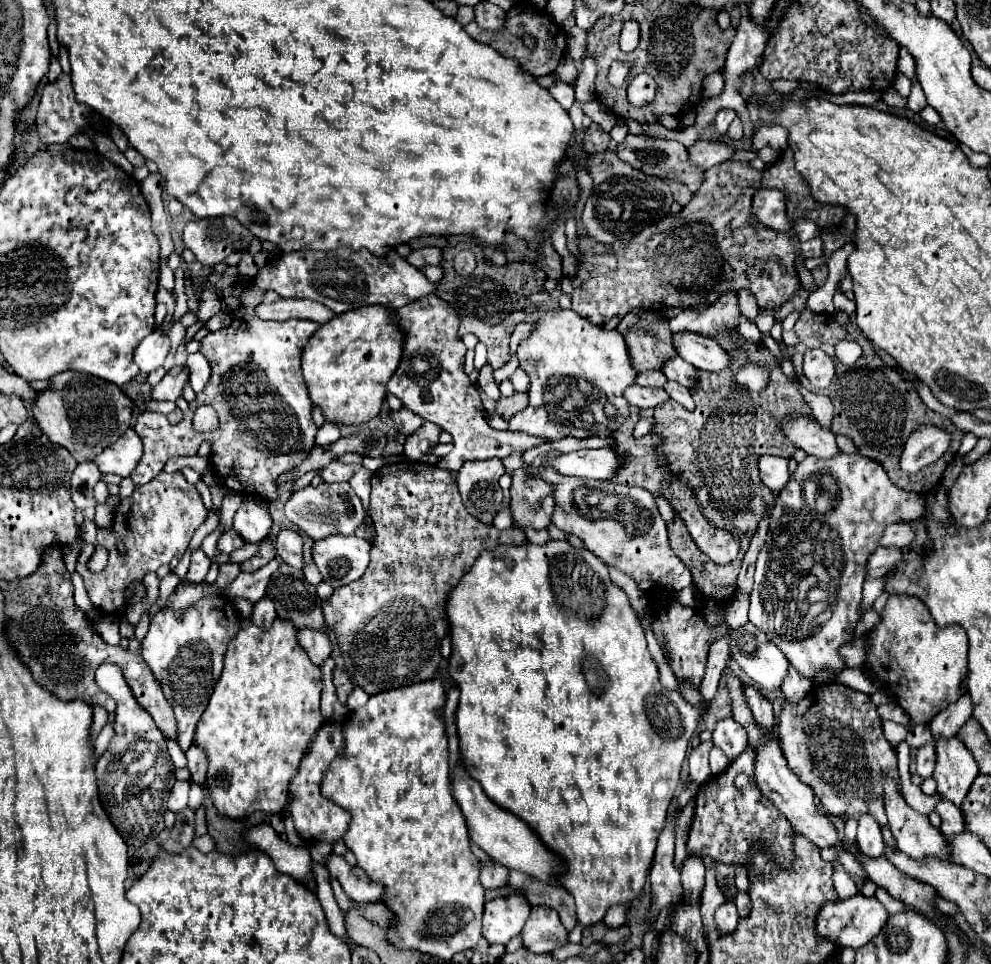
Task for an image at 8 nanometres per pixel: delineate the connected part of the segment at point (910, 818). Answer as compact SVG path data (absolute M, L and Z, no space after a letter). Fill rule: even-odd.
M882 777L882 787L884 787L884 809L886 809L888 825L890 825L894 839L896 839L898 849L904 851L908 857L912 857L916 861L922 861L926 855L932 855L932 857L946 861L948 859L948 843L942 837L942 833L930 825L926 815L920 815L918 811L910 809L910 805L898 793L896 781L890 781L890 777Z

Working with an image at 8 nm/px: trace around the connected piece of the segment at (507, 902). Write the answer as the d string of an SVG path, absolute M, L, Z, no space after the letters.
M522 895L496 897L484 909L484 937L488 943L506 945L514 935L520 935L530 913L530 903Z

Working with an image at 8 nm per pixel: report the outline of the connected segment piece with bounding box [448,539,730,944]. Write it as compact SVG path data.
M548 539L544 545L534 545L530 541L524 541L524 545L500 545L500 549L484 551L476 559L476 565L472 565L472 569L464 575L464 581L460 581L460 585L456 585L456 589L448 595L448 625L452 637L452 655L448 661L448 673L458 683L460 689L456 717L458 717L462 765L468 771L468 775L482 785L484 793L496 805L524 819L538 833L538 837L544 841L548 849L552 849L556 855L560 853L564 861L564 873L560 873L560 883L576 899L578 920L577 926L569 932L568 941L578 944L582 939L582 929L600 923L608 907L616 903L630 905L642 893L654 857L656 839L664 827L666 809L680 781L680 769L686 757L688 743L700 723L702 713L706 711L718 689L718 681L728 661L730 641L728 637L724 637L710 647L706 675L700 687L702 703L690 705L686 701L678 701L676 691L664 689L660 685L656 663L646 647L646 637L640 617L630 607L626 593L610 581L608 567L588 549L576 549L568 541L556 541L556 539Z

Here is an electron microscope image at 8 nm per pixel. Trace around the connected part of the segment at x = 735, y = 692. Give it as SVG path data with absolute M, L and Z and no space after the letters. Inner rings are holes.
M728 675L728 687L730 687L730 699L732 699L732 717L748 731L752 745L764 743L766 739L760 733L760 729L756 729L756 721L752 717L752 711L746 705L746 697L742 693L742 681L734 675Z

